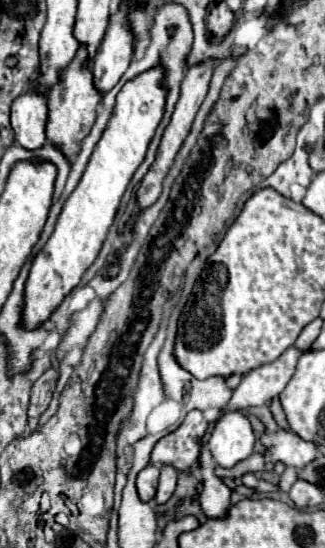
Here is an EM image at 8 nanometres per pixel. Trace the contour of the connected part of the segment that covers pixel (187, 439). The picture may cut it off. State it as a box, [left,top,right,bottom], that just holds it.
[151,411,209,473]

